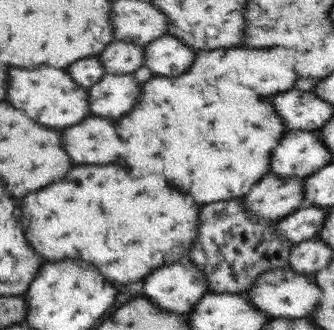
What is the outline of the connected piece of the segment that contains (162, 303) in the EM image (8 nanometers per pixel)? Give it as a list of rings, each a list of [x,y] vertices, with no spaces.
[[[185,259],[153,270],[143,281],[142,296],[168,313],[189,313],[208,290],[205,273]]]

